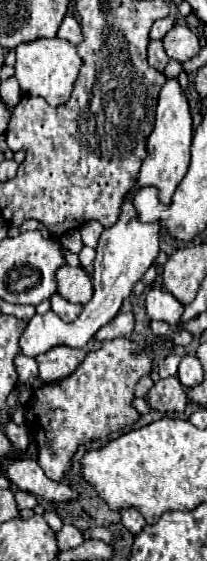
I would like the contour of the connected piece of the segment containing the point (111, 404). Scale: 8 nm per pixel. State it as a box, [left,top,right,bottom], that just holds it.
[25,337,151,487]

